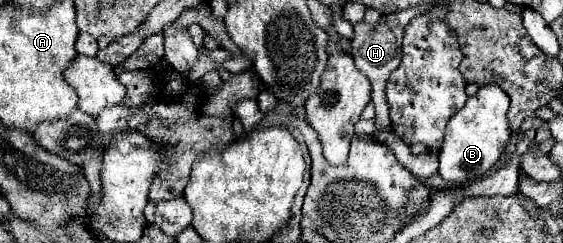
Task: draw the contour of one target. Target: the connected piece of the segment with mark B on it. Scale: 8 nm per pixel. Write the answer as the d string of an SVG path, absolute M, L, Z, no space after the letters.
M486 84L480 86L478 92L466 100L464 108L458 110L448 120L444 144L440 150L440 170L438 170L444 180L466 186L480 180L486 172L490 172L496 166L512 134L506 120L508 102L510 102L508 94L498 84Z

